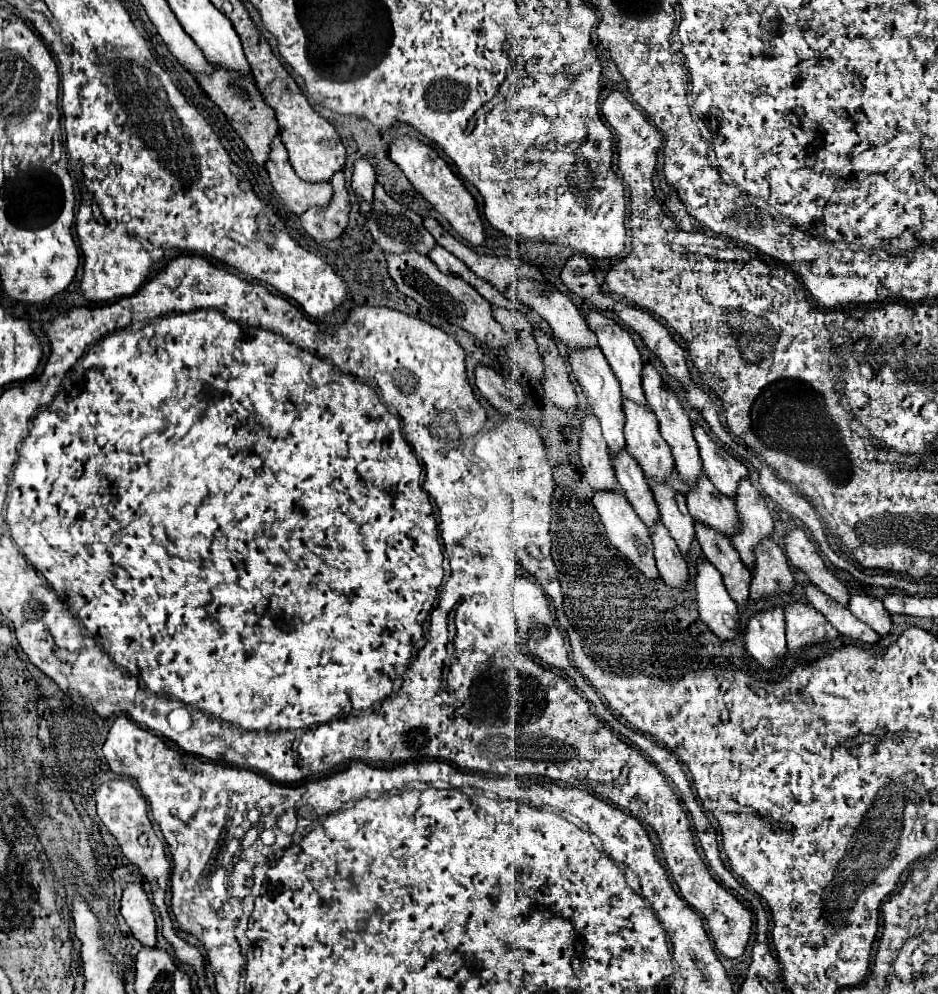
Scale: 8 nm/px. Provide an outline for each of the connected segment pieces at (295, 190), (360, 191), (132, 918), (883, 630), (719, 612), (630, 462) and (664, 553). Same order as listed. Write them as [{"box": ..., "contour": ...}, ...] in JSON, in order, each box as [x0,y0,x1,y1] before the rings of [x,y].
[{"box":[267,138,333,216],"contour":[[[275,138],[271,144],[267,172],[277,196],[297,216],[301,216],[313,206],[325,208],[333,196],[333,188],[329,184],[309,184],[295,174],[289,164],[287,150],[283,148],[283,142],[279,138]]]},{"box":[351,160,375,214],"contour":[[[357,160],[353,168],[353,182],[351,188],[355,190],[359,198],[359,206],[363,214],[371,214],[371,204],[373,204],[373,186],[375,186],[375,170],[367,160]]]},{"box":[121,884,155,948],"contour":[[[129,884],[121,898],[121,914],[129,924],[133,936],[145,948],[155,946],[155,916],[153,904],[139,884]]]},{"box":[849,596,891,636],"contour":[[[851,596],[849,610],[851,610],[851,614],[855,618],[859,618],[867,626],[871,626],[877,634],[881,634],[881,636],[889,634],[889,630],[891,630],[891,616],[883,608],[881,600],[869,598],[869,596]]]},{"box":[697,560,739,640],"contour":[[[707,560],[697,564],[697,606],[701,620],[721,640],[735,640],[739,634],[739,612],[735,600],[725,590],[721,574]]]},{"box":[613,450,659,528],"contour":[[[623,450],[613,460],[613,468],[617,472],[617,482],[625,492],[625,498],[631,502],[633,510],[643,520],[643,524],[647,528],[653,528],[655,522],[659,522],[659,508],[639,464],[635,464],[635,460]]]},{"box":[651,522,689,588],"contour":[[[661,522],[653,528],[651,538],[653,538],[655,560],[657,560],[661,578],[667,580],[667,584],[671,584],[671,588],[685,588],[687,580],[689,580],[687,562],[681,556],[675,540],[669,536],[667,528]]]}]

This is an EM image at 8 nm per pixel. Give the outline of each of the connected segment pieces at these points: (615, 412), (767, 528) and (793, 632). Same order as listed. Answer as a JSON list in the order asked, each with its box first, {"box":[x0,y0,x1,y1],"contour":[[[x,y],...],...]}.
[{"box":[567,348,625,458],"contour":[[[587,348],[587,350],[571,350],[569,358],[567,358],[571,372],[575,376],[575,380],[579,382],[583,394],[587,396],[591,414],[597,416],[597,420],[601,422],[603,428],[603,438],[607,440],[607,446],[611,450],[611,456],[615,458],[623,448],[625,448],[625,438],[623,438],[623,424],[625,424],[625,414],[623,414],[623,398],[621,398],[621,388],[619,382],[615,378],[615,374],[611,372],[603,352],[599,352],[599,348]]]},{"box":[731,480,775,570],"contour":[[[749,480],[739,482],[735,504],[743,522],[743,530],[731,536],[731,542],[743,564],[751,570],[751,564],[755,564],[755,544],[759,544],[759,538],[771,538],[775,524],[763,494]]]},{"box":[785,604,839,656],"contour":[[[805,604],[787,606],[785,622],[787,622],[787,646],[795,656],[801,654],[805,646],[825,644],[839,638],[839,632],[825,620],[825,616]]]}]

